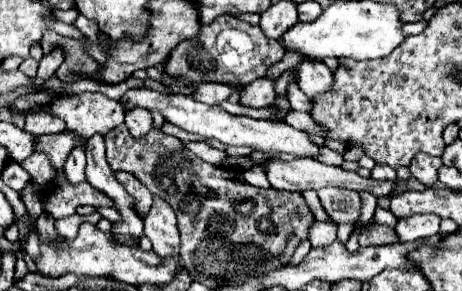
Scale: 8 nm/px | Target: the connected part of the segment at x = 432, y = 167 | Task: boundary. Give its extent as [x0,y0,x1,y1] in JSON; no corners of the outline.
[410,154,442,186]

